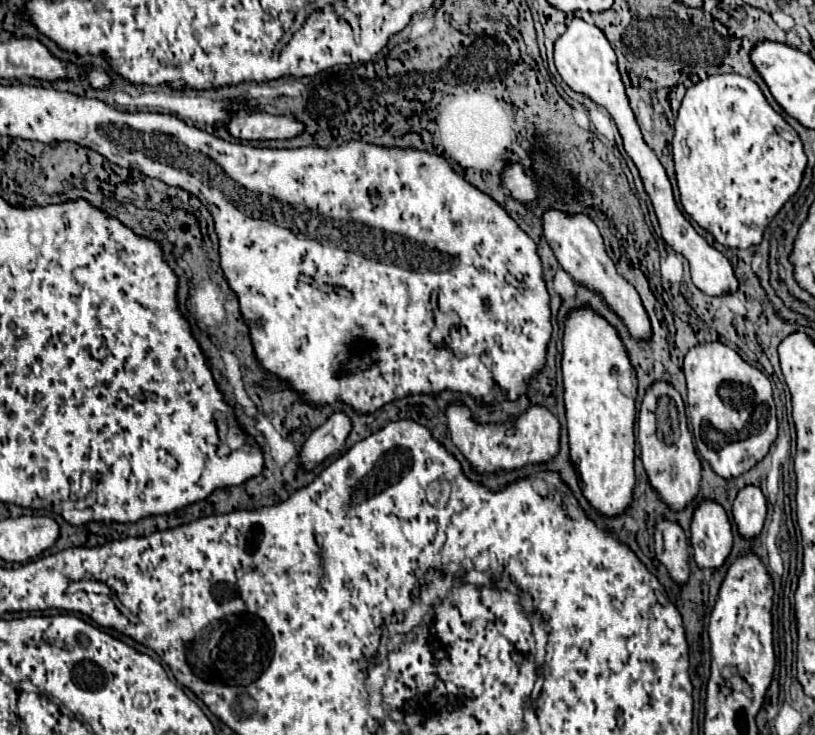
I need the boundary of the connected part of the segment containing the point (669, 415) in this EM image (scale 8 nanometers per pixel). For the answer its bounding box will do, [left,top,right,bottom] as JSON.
[637,382,701,512]

